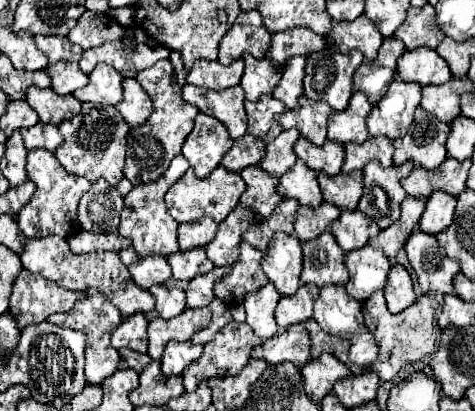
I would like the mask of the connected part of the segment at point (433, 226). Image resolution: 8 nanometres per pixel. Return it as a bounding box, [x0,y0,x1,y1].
[418,190,456,234]

